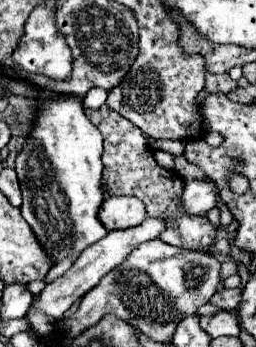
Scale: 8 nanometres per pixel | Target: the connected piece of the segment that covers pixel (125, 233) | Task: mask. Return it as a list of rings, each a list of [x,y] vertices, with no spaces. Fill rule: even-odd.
[[[144,219],[142,225],[136,225],[136,227],[130,227],[130,229],[122,229],[122,231],[110,231],[104,239],[100,239],[98,243],[86,247],[86,251],[82,251],[82,255],[76,259],[76,263],[62,275],[58,277],[56,281],[48,283],[46,289],[34,297],[34,303],[32,307],[36,307],[38,311],[54,317],[56,321],[62,319],[62,315],[72,307],[74,301],[82,299],[92,287],[98,285],[98,281],[110,273],[114,267],[118,267],[118,263],[122,263],[128,253],[138,245],[138,243],[144,243],[144,241],[150,241],[150,239],[156,239],[160,235],[160,231],[164,229],[164,221],[162,219]]]

